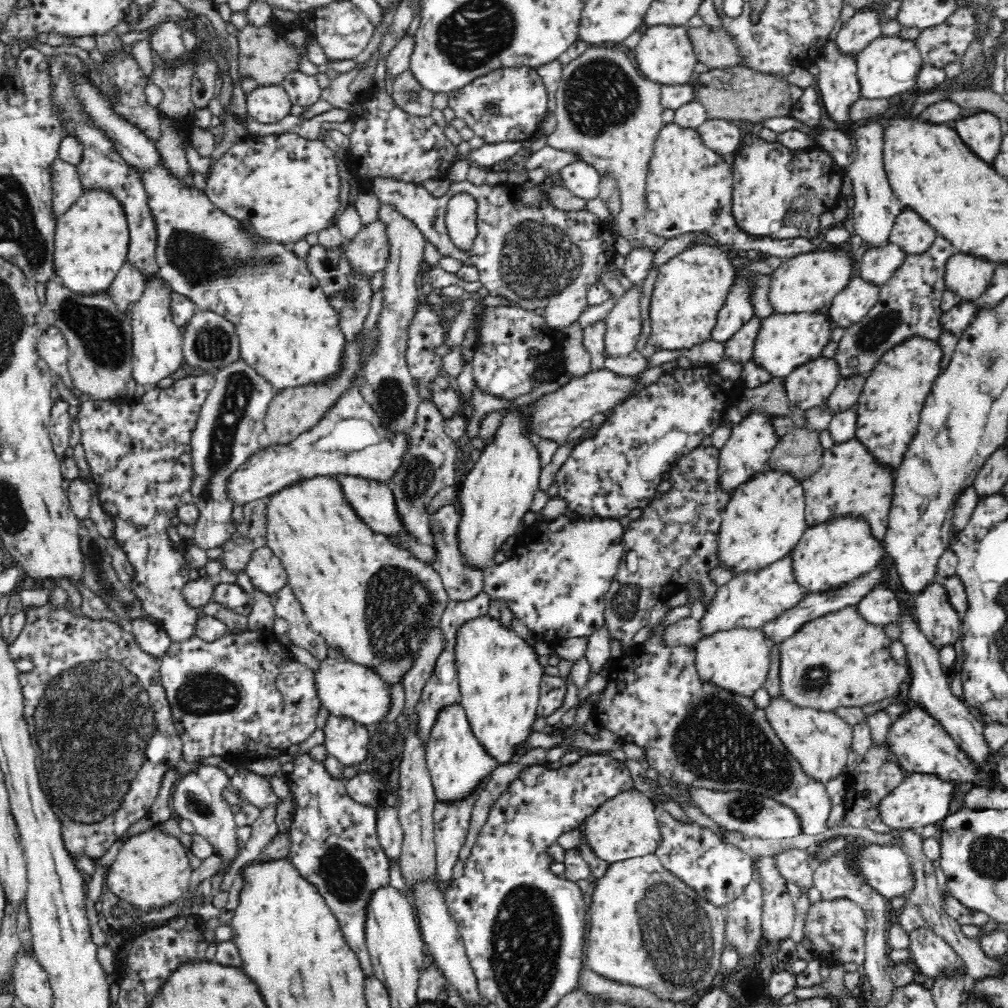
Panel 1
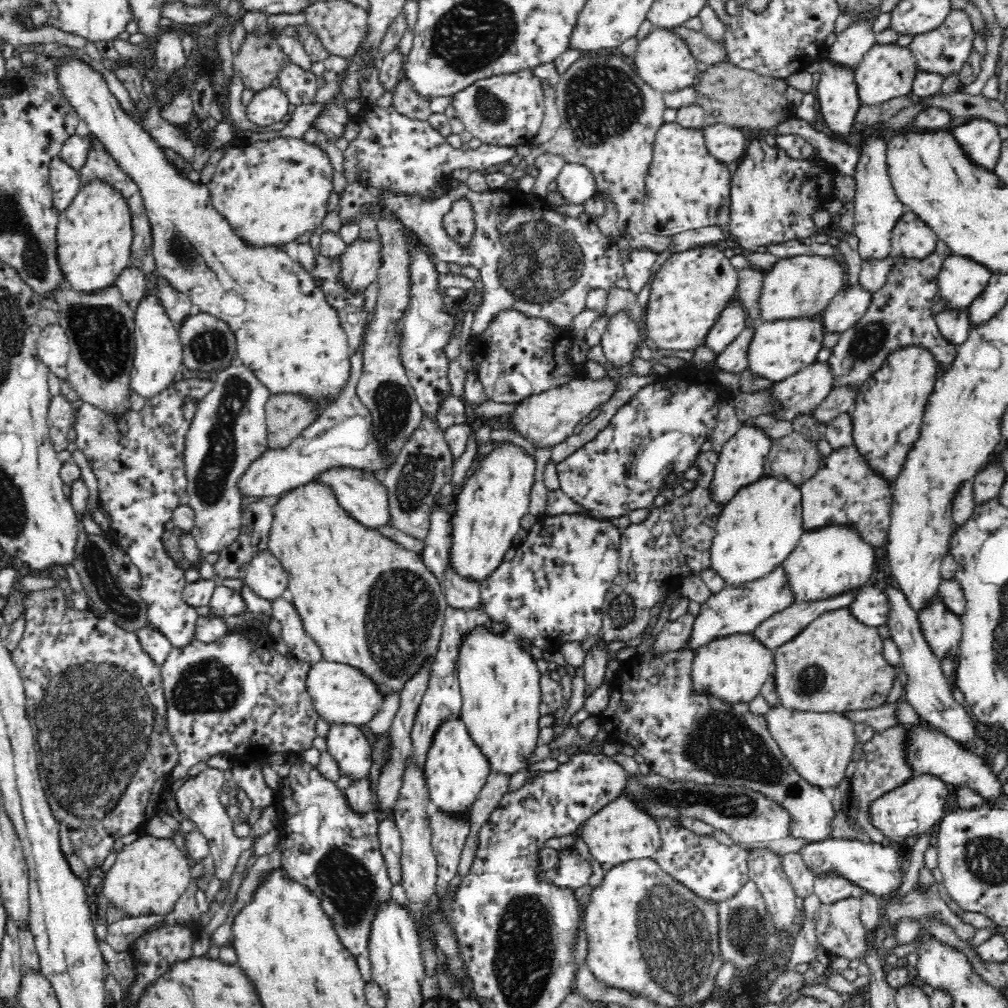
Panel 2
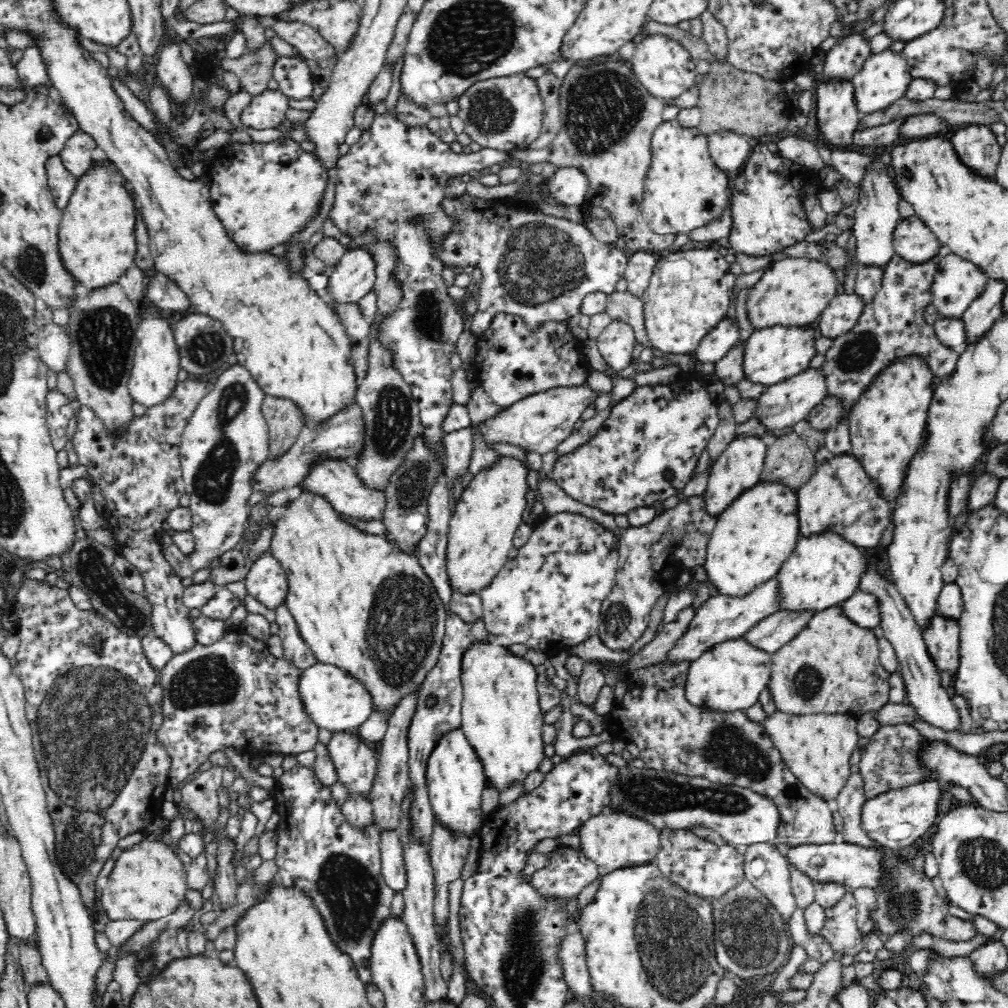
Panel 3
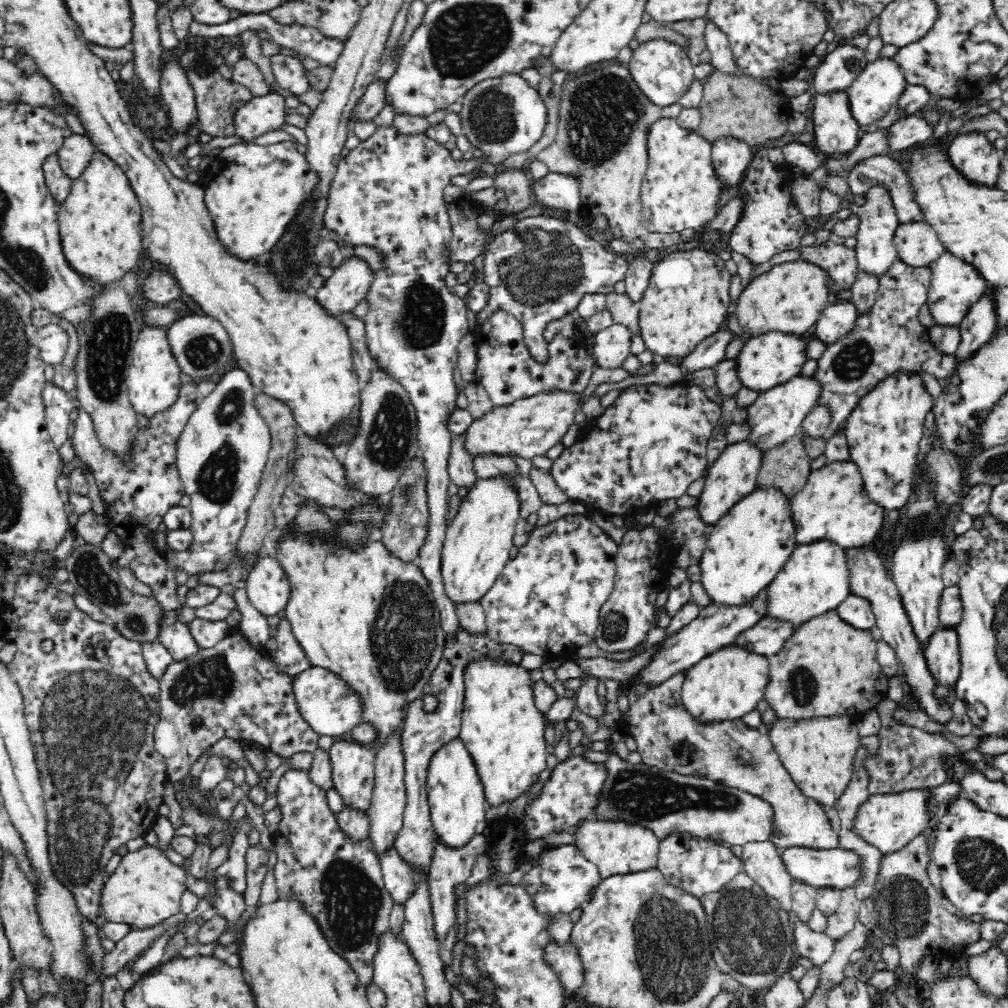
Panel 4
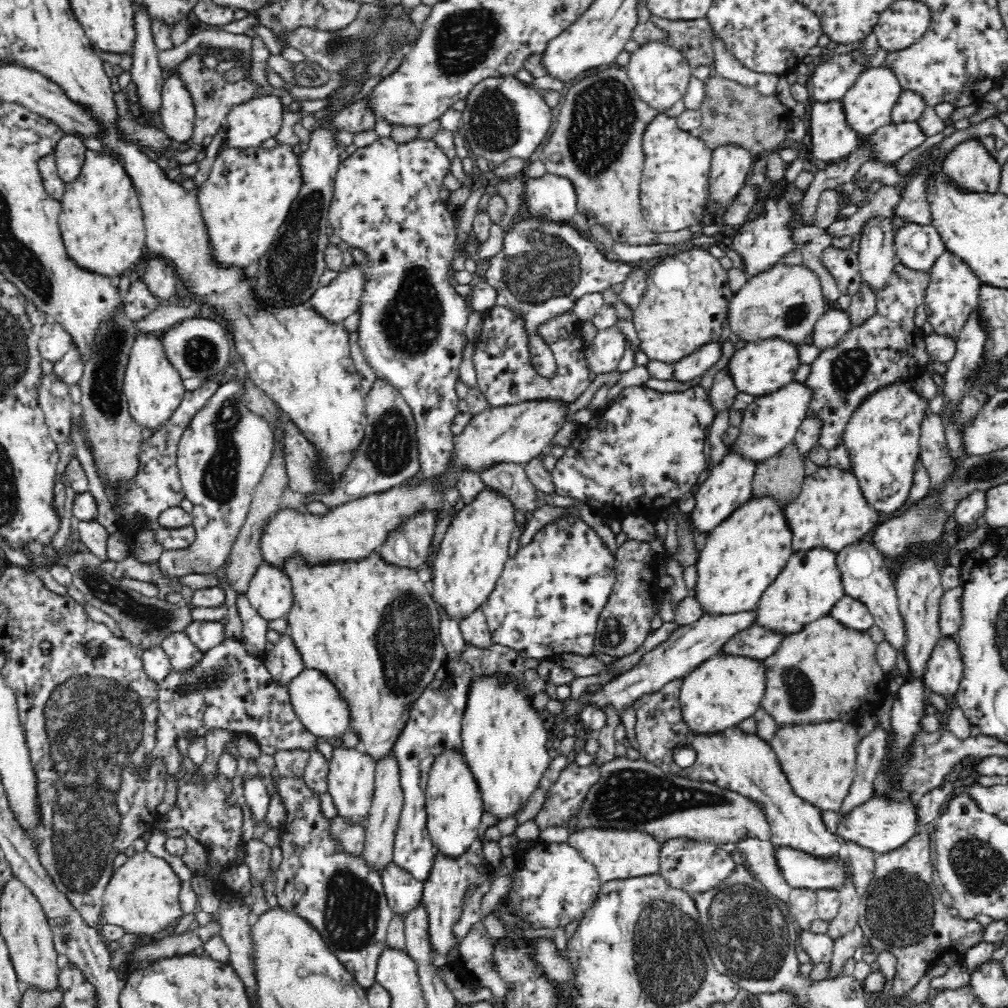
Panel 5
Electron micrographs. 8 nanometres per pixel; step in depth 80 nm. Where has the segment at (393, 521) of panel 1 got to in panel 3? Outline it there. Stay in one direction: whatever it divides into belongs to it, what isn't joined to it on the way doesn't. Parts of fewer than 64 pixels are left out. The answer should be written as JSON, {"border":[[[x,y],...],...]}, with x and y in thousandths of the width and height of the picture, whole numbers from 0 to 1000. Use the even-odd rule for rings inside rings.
{"border":[[[326,454],[309,467],[309,472],[298,482],[300,487],[313,488],[323,492],[335,509],[355,514],[359,518],[380,518],[384,495],[380,486],[364,482],[352,466],[343,457],[327,457]]]}

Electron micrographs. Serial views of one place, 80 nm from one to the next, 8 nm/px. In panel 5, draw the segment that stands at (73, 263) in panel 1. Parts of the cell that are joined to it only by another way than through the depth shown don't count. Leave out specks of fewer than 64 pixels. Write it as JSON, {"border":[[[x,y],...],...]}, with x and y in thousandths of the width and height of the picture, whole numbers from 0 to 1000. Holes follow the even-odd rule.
{"border":[[[87,149],[84,158],[79,175],[66,182],[63,196],[59,199],[62,207],[59,214],[61,235],[69,258],[77,266],[115,279],[128,270],[130,264],[141,254],[141,248],[144,248],[142,210],[130,177],[119,160],[107,152],[93,149]]]}

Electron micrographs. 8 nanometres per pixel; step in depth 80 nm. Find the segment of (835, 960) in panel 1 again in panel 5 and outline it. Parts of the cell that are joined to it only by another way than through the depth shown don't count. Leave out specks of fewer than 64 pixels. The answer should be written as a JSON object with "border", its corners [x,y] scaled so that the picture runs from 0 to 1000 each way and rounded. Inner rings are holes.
{"border":[[[843,867],[843,873],[837,875],[830,886],[832,889],[832,900],[830,908],[822,913],[820,928],[829,934],[830,931],[841,927],[847,919],[850,918],[852,912],[852,901],[854,898],[854,890],[851,889],[848,879],[847,868]]]}

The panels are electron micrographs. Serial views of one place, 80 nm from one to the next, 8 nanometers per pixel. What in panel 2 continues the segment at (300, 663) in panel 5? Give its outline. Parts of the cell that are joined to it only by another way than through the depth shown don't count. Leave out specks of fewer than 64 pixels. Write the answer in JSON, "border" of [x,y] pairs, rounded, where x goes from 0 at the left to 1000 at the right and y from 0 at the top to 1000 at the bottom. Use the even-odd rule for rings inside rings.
{"border":[[[285,588],[276,590],[269,595],[270,614],[279,618],[279,632],[287,647],[299,656],[307,659],[318,656],[319,642],[313,638],[313,634],[302,624],[300,613],[289,597]]]}

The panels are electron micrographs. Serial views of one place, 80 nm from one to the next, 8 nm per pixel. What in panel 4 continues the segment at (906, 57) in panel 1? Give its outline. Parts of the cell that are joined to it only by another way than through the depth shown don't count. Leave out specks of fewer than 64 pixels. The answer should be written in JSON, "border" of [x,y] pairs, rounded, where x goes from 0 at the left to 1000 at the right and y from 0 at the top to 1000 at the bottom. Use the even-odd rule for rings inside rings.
{"border":[[[872,57],[867,62],[861,62],[841,87],[843,107],[853,126],[861,126],[875,119],[880,109],[895,95],[900,83],[899,74],[889,59]]]}

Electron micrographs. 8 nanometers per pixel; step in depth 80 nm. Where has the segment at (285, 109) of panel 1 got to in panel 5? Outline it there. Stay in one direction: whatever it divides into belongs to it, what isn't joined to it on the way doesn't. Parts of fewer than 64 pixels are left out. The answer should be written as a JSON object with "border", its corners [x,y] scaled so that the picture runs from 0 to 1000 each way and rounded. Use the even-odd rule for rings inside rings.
{"border":[[[257,95],[236,103],[226,113],[224,146],[258,145],[280,127],[282,103],[277,95]]]}

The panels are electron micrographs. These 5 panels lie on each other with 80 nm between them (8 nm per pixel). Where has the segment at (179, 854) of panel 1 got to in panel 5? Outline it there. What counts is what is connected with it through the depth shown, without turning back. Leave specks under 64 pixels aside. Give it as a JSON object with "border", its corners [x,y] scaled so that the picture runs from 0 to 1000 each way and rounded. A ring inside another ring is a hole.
{"border":[[[145,842],[143,845],[136,844],[133,849],[127,850],[121,859],[112,863],[109,873],[105,876],[100,907],[105,911],[105,915],[121,919],[126,926],[145,926],[153,929],[154,926],[167,922],[172,913],[183,908],[177,892],[179,883],[181,871],[171,863],[166,853],[153,849]]]}

